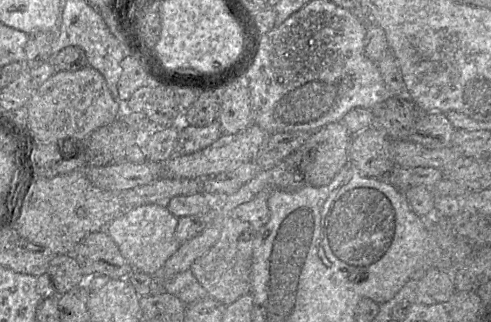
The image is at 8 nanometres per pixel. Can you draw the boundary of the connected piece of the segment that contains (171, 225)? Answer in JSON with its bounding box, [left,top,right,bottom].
[104,204,181,275]

